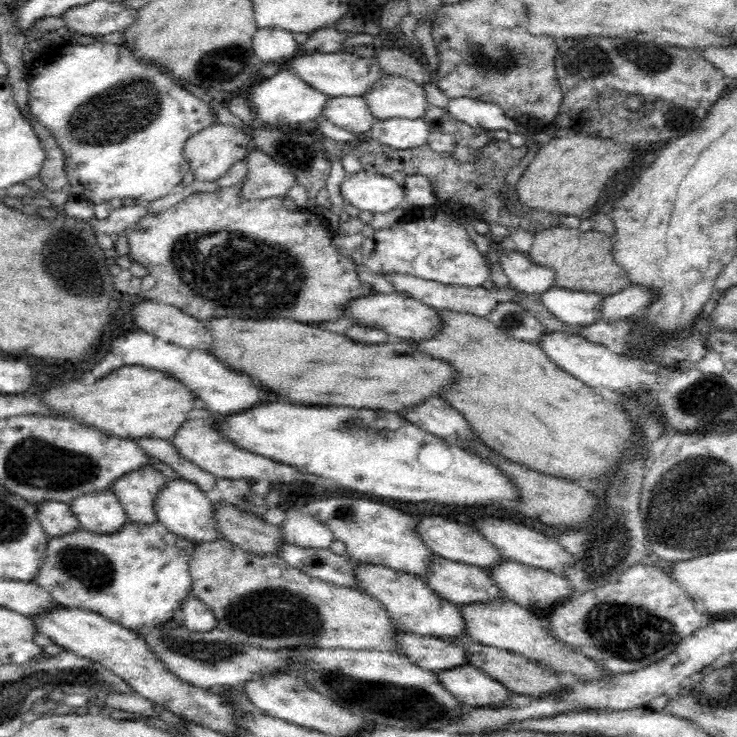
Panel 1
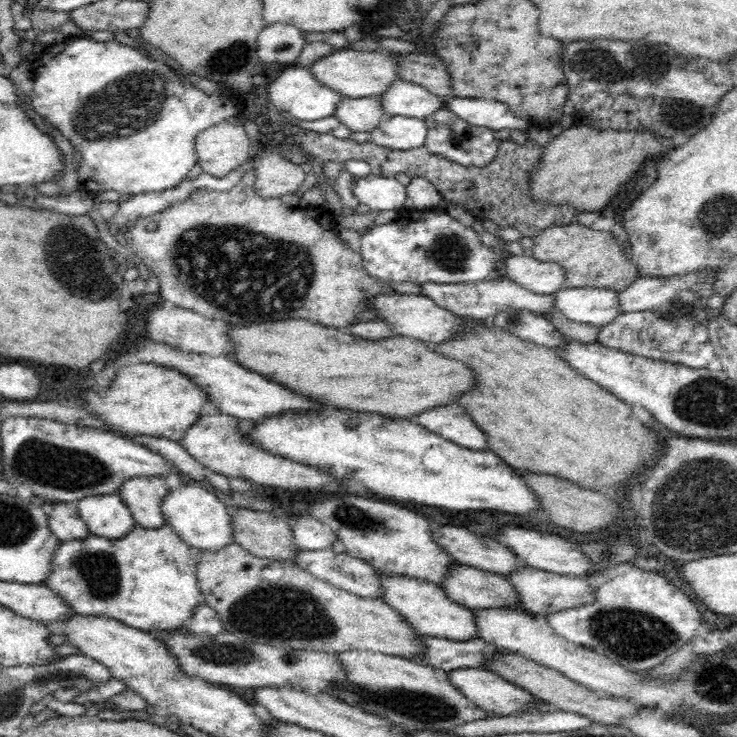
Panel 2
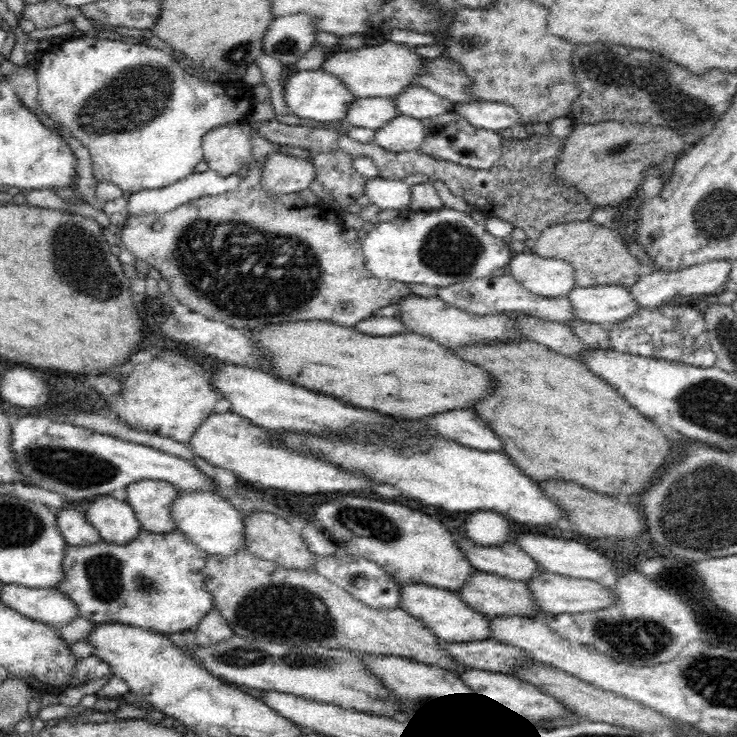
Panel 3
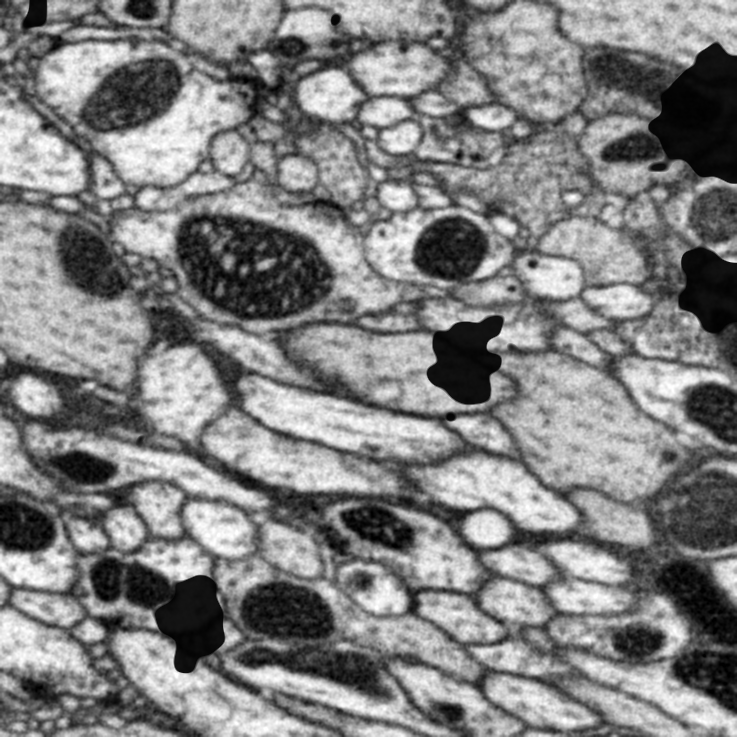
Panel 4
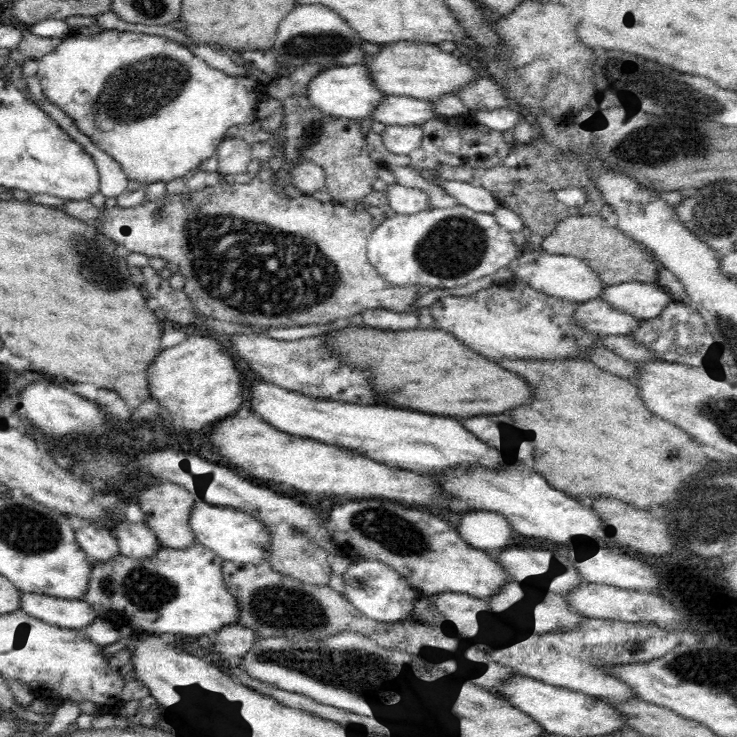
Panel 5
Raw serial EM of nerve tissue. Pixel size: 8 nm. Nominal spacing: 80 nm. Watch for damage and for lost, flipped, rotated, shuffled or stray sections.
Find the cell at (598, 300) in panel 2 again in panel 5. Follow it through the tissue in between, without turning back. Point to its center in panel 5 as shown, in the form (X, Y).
(641, 301)

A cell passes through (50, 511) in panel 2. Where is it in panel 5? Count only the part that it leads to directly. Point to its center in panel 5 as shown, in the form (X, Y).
(99, 544)

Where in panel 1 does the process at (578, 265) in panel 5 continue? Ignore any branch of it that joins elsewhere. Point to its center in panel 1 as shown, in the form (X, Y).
(525, 276)

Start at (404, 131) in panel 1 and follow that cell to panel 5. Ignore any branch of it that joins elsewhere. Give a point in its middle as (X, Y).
(402, 140)

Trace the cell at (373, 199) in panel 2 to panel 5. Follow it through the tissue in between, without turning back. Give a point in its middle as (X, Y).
(402, 200)

